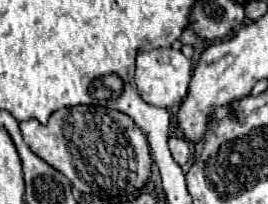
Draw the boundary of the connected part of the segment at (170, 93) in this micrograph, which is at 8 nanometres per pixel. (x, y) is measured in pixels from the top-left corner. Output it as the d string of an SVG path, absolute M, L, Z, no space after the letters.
M151 49L137 55L135 85L141 99L155 107L173 109L187 97L187 87L191 81L191 59L187 59L177 49Z

